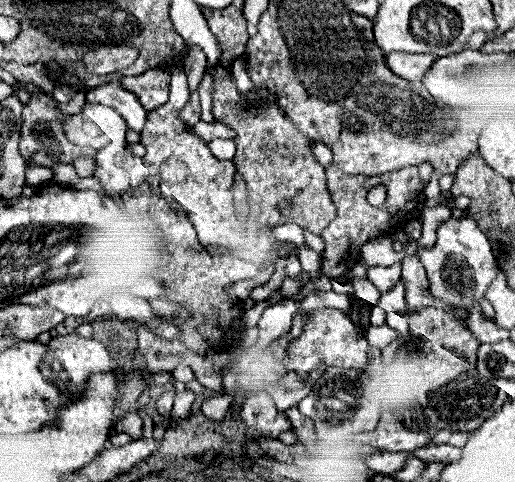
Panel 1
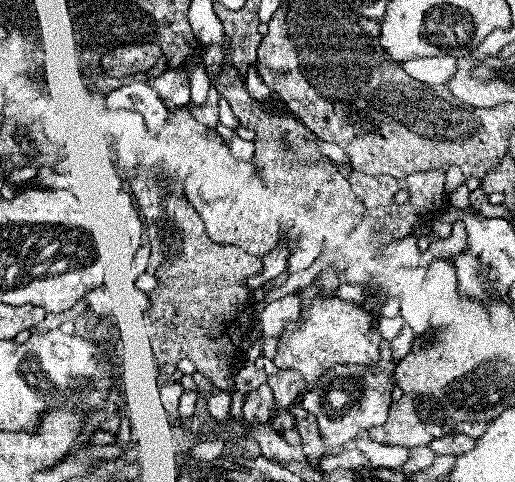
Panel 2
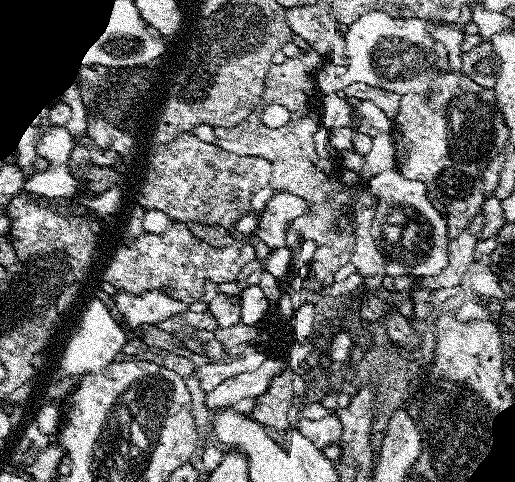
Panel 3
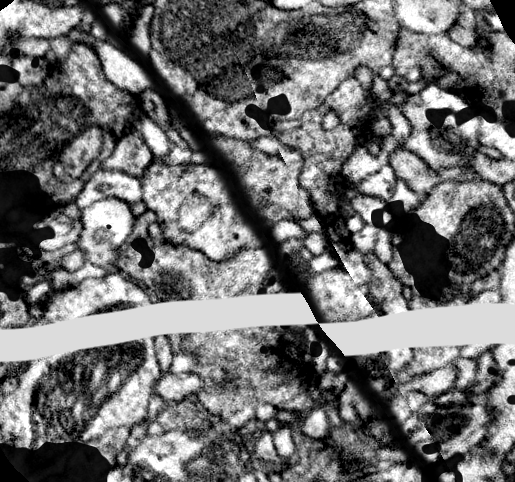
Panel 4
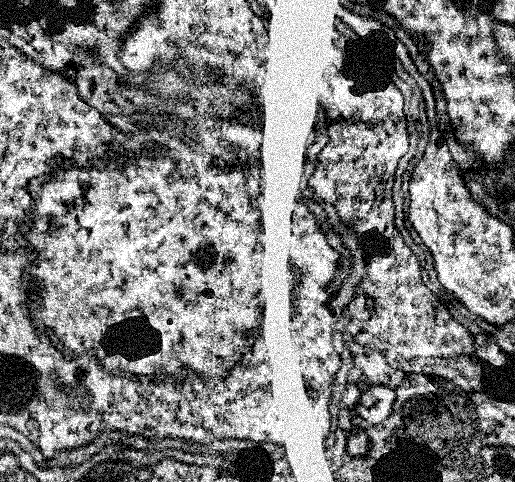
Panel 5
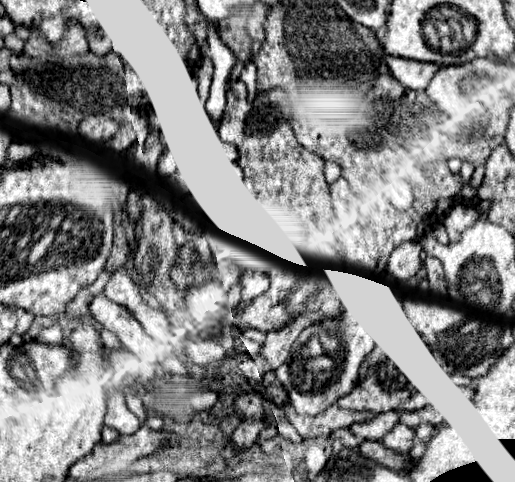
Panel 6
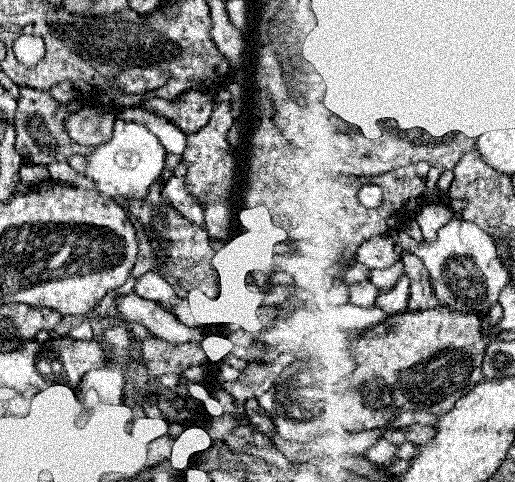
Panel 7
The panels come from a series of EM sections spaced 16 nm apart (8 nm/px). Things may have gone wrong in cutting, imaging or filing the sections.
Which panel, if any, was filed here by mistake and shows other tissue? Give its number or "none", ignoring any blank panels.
5

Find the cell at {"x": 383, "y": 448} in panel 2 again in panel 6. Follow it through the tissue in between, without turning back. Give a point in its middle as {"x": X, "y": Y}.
{"x": 377, "y": 430}

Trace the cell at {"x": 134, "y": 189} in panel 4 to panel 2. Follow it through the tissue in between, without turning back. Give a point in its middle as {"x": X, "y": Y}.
{"x": 139, "y": 98}

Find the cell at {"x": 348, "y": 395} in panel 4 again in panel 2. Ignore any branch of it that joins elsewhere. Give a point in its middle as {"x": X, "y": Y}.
{"x": 258, "y": 409}

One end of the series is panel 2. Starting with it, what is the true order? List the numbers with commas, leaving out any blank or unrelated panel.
2, 4, 1, 7, 6, 3

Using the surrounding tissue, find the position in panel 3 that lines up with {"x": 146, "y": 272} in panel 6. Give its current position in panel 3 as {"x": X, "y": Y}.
{"x": 210, "y": 347}

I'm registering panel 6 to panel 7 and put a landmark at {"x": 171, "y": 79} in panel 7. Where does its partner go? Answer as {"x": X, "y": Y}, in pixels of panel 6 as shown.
{"x": 124, "y": 128}

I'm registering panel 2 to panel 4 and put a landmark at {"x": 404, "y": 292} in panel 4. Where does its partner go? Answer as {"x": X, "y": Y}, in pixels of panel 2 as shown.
{"x": 395, "y": 392}

